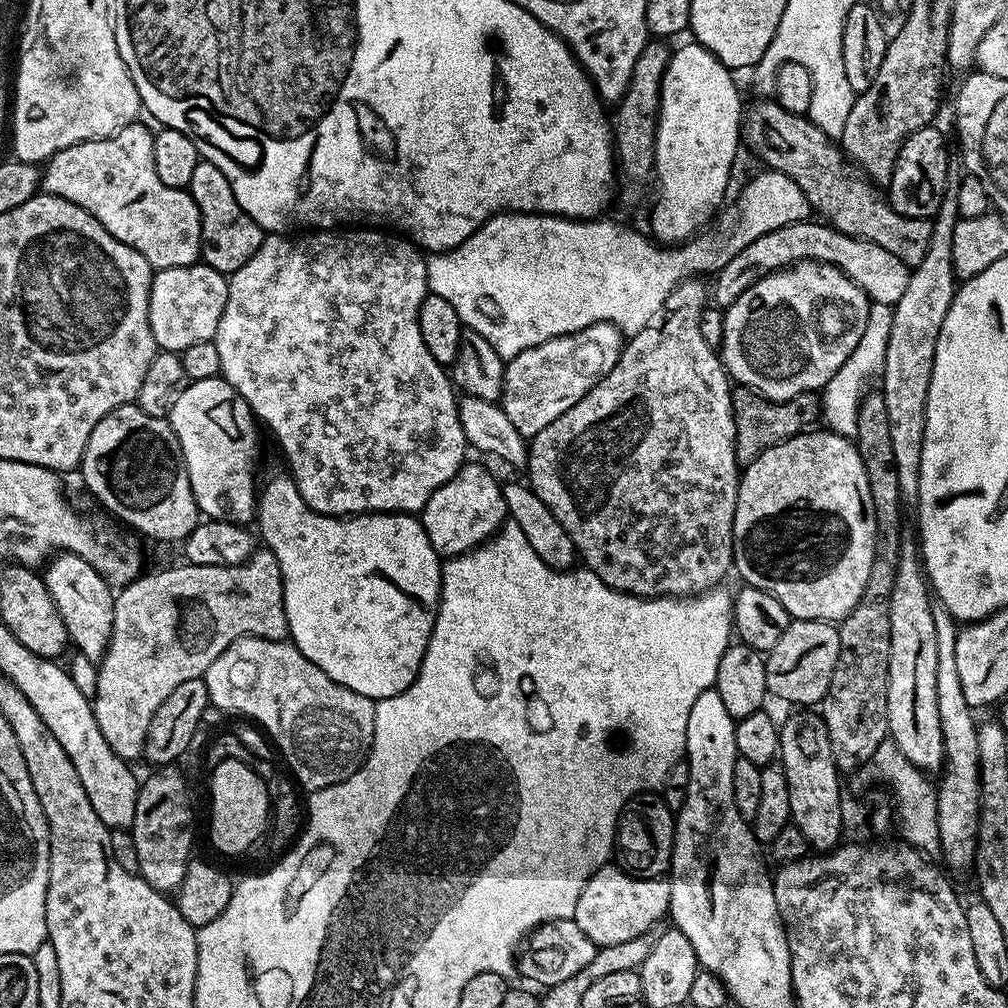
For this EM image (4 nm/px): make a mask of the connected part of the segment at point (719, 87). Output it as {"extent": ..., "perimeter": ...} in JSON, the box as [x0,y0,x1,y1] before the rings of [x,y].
{"extent":[651,43,742,246],"perimeter":[[[698,43],[684,44],[669,55],[660,83],[660,117],[656,119],[656,145],[652,163],[656,201],[652,204],[651,235],[661,245],[679,246],[691,240],[717,215],[716,207],[724,200],[736,151],[742,148],[742,104],[740,108],[740,92],[732,76],[729,68],[709,48]]]}

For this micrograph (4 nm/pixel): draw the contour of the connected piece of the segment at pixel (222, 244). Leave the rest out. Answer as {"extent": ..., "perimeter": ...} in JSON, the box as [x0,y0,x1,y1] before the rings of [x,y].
{"extent":[187,159,266,274],"perimeter":[[[201,159],[200,164],[194,166],[194,178],[190,178],[187,191],[192,193],[200,211],[200,255],[203,263],[225,274],[246,266],[262,246],[266,233],[248,217],[242,206],[238,206],[238,198],[234,198],[234,190],[230,190],[226,174],[222,174],[218,166]]]}

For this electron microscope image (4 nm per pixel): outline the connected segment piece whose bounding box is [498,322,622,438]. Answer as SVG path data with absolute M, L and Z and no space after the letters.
M607 322L584 328L579 334L550 338L550 342L542 342L530 350L522 350L522 354L505 363L504 393L500 395L498 403L503 408L506 418L514 422L514 430L518 430L518 434L526 438L536 436L542 430L546 430L546 426L550 426L554 418L566 414L566 410L570 410L574 402L586 398L592 387L616 365L621 351L622 333L616 325Z

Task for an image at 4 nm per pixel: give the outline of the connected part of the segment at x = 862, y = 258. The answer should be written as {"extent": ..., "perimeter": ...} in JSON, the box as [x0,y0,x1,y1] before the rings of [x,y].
{"extent":[714,219,910,305],"perimeter":[[[811,219],[800,221],[794,225],[784,226],[782,230],[774,230],[770,234],[762,234],[758,242],[750,242],[742,254],[738,254],[715,277],[714,300],[717,305],[733,304],[753,282],[761,280],[772,272],[794,265],[801,260],[814,260],[832,264],[842,271],[861,288],[870,301],[877,304],[896,305],[906,291],[910,269],[894,254],[882,250],[869,240],[855,240],[852,236],[842,234],[827,222],[812,224]]]}

